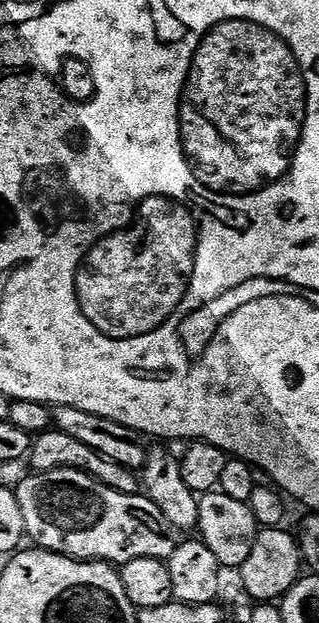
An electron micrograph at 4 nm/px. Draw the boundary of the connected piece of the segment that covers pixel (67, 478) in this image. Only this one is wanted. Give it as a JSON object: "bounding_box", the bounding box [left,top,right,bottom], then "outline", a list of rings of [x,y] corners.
{"bounding_box":[16,468,176,566],"outline":[[[57,468],[56,470],[48,470],[47,472],[31,471],[29,475],[24,477],[19,484],[16,484],[16,491],[18,493],[18,501],[20,502],[20,510],[24,513],[24,526],[26,527],[27,537],[37,547],[44,548],[48,552],[58,552],[62,556],[73,556],[75,560],[105,560],[107,564],[115,566],[127,564],[136,558],[156,558],[157,560],[167,561],[170,555],[174,553],[176,547],[176,539],[174,540],[176,529],[168,522],[168,518],[164,518],[164,514],[160,514],[160,506],[156,506],[156,502],[152,502],[149,496],[145,494],[136,496],[120,494],[120,490],[112,490],[108,486],[104,486],[96,477],[88,475],[87,472],[72,470],[71,468]]]}

